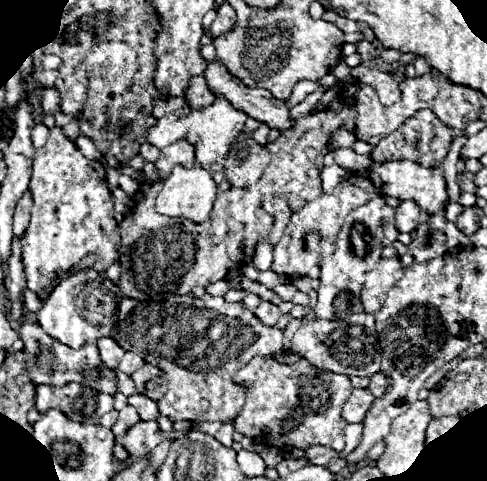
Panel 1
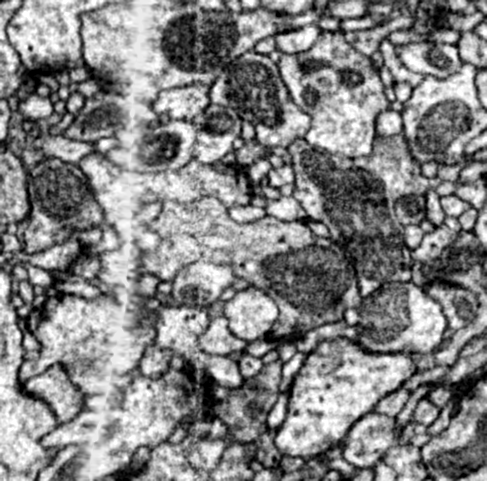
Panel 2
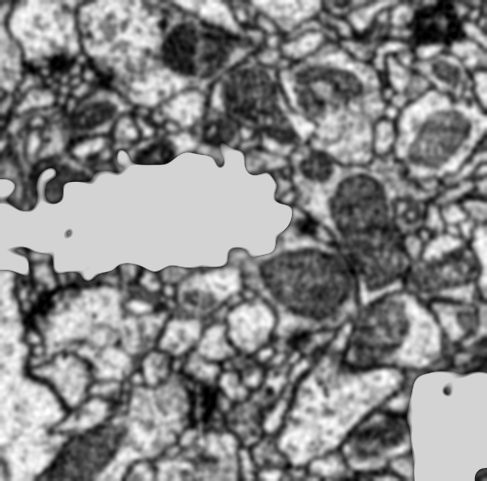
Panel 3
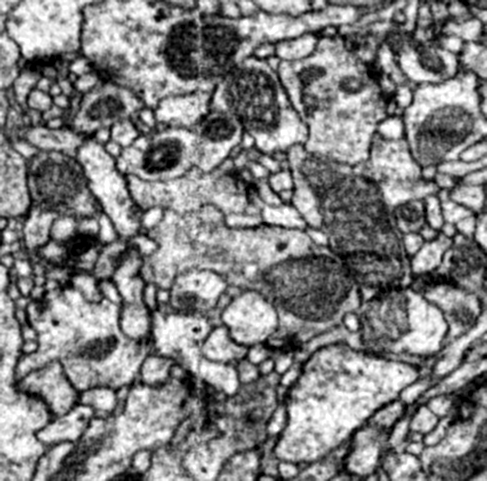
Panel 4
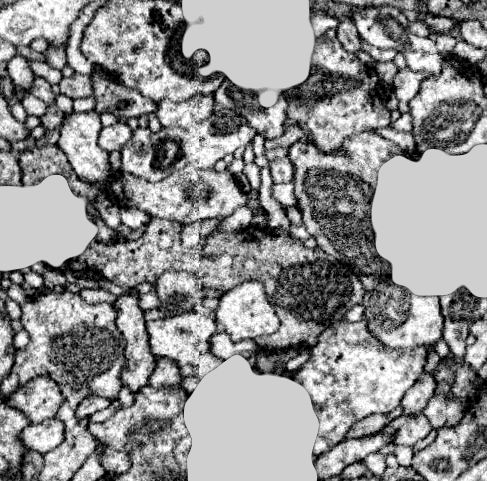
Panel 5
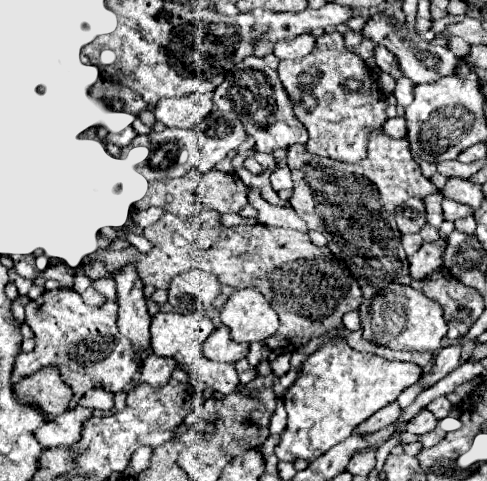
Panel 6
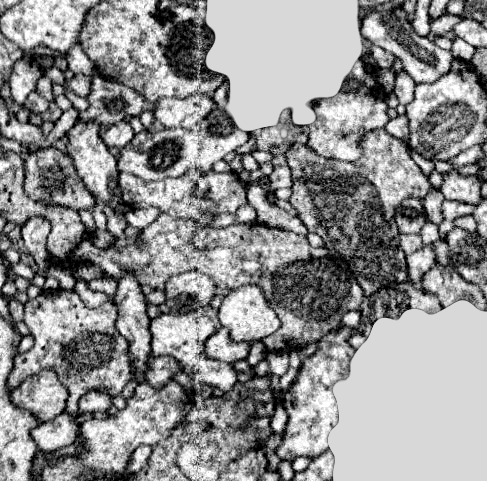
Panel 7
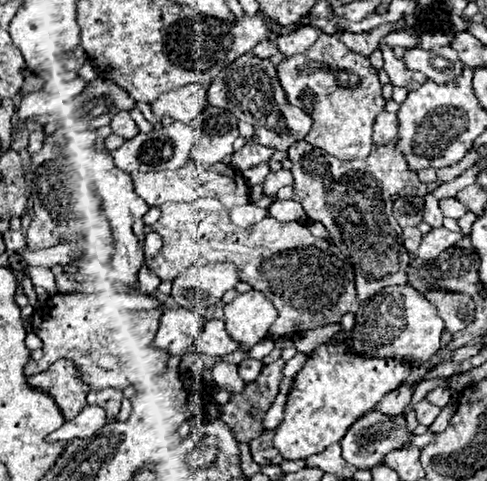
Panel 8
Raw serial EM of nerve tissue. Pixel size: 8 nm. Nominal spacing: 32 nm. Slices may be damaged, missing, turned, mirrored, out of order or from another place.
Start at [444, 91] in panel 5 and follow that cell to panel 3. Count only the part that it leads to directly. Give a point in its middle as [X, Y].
[434, 137]

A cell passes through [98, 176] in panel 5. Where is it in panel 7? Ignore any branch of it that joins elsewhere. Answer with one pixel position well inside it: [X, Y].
[99, 171]

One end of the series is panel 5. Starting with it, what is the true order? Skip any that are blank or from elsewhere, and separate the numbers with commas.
5, 1, 7, 6, 4, 2, 8, 3

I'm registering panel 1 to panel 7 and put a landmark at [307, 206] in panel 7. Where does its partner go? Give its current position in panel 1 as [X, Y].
[227, 311]

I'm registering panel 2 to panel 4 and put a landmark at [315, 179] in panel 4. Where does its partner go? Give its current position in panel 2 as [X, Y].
[315, 172]

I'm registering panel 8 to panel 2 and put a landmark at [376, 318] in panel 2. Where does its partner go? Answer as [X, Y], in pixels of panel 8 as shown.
[375, 319]

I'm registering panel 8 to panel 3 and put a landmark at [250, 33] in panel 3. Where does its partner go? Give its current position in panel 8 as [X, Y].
[249, 27]

